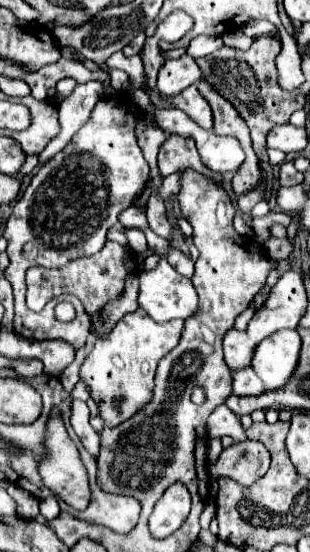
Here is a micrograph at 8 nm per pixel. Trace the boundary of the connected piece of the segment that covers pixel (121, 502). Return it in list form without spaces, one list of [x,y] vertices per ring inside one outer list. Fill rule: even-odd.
[[[77,442],[77,448],[79,448],[79,454],[83,454],[83,462],[85,462],[85,468],[89,472],[93,494],[91,494],[91,502],[89,502],[85,514],[77,512],[77,510],[73,510],[71,514],[77,518],[91,518],[91,522],[103,524],[119,534],[127,534],[139,520],[139,512],[141,512],[139,502],[135,498],[117,498],[117,494],[103,492],[97,484],[95,458],[83,448],[81,442]]]

